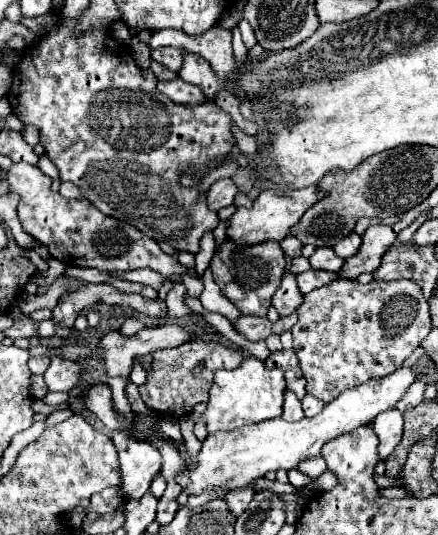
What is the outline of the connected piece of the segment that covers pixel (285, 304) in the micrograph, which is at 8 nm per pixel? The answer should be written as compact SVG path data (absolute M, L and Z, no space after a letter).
M286 271L282 275L282 285L272 297L272 305L280 315L290 315L290 311L296 311L302 305L302 293L296 287L296 275L292 271Z

